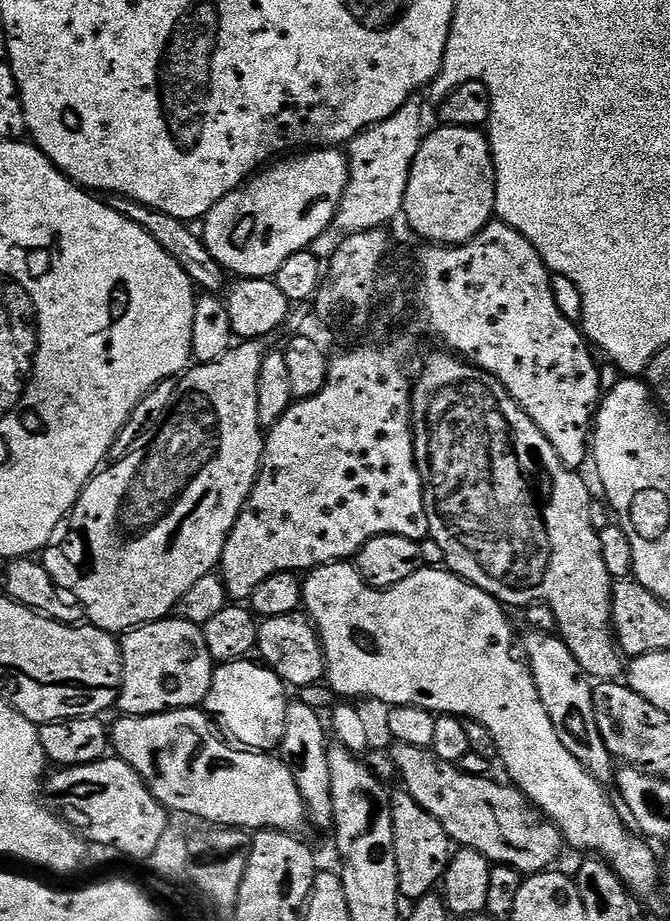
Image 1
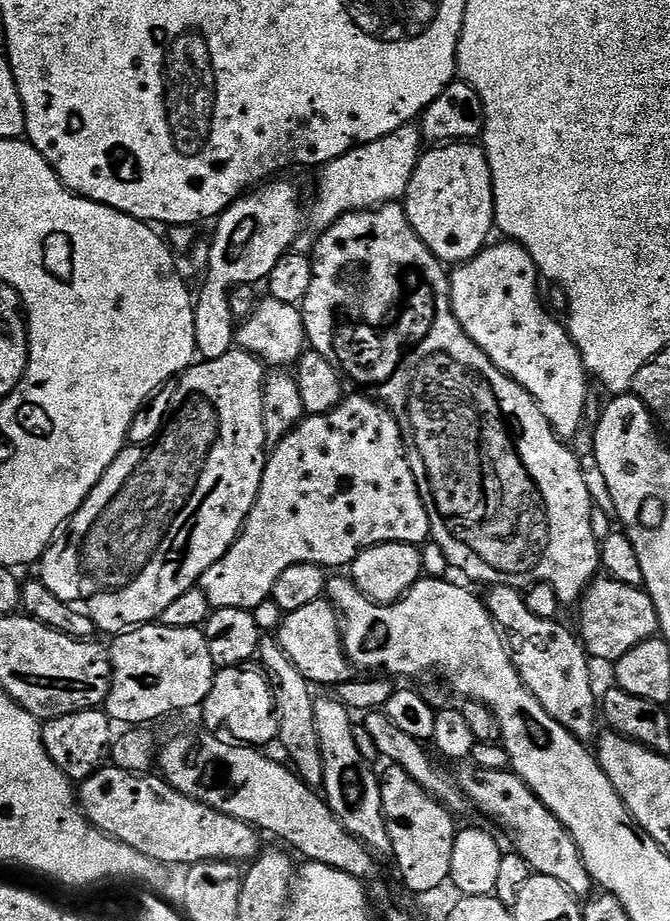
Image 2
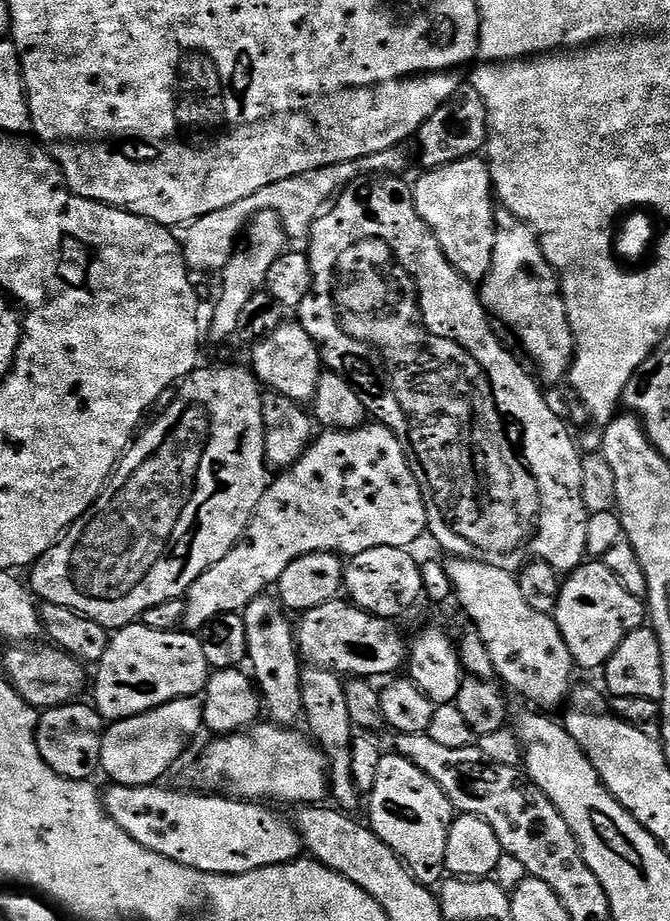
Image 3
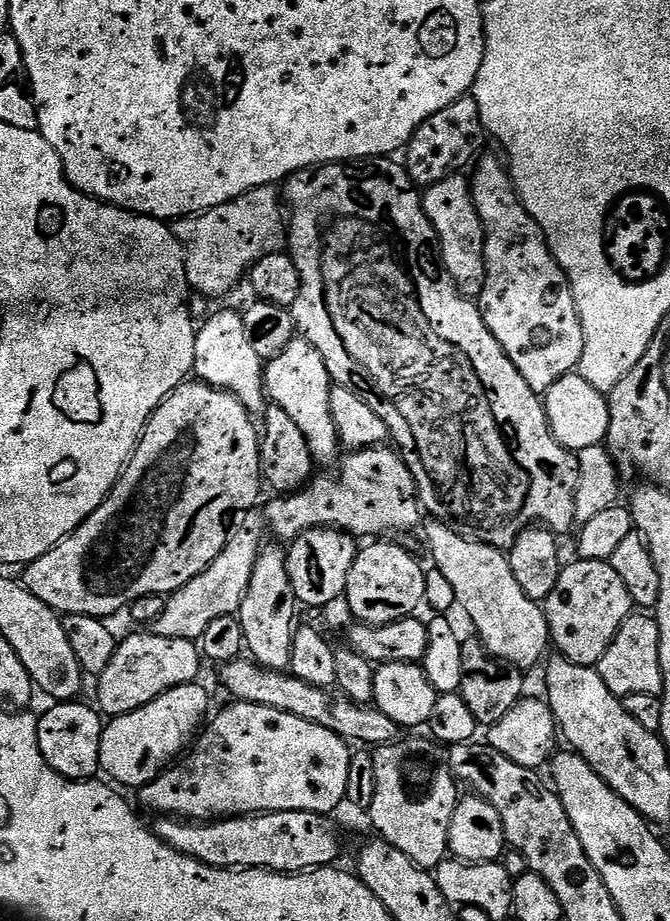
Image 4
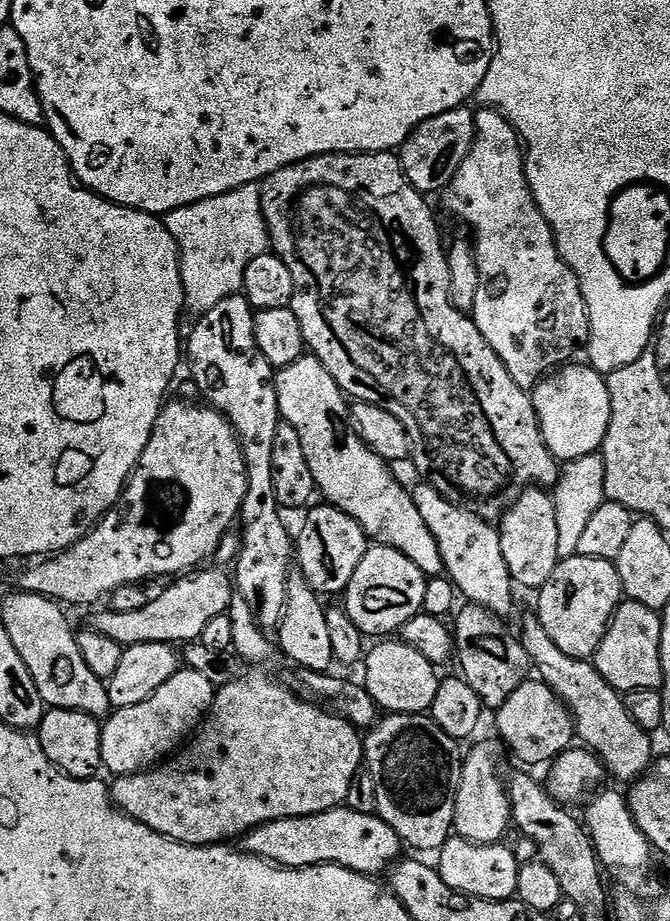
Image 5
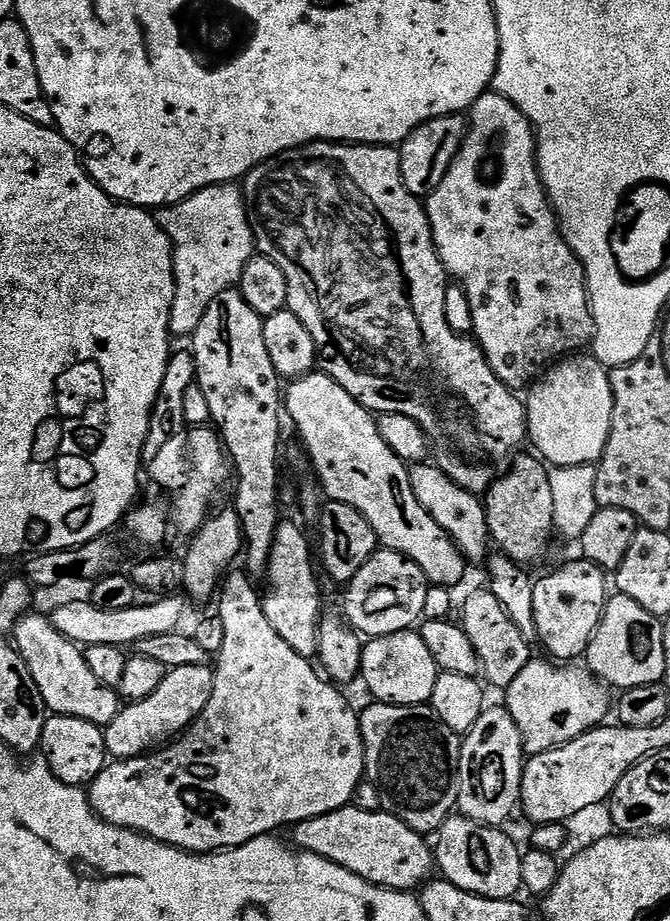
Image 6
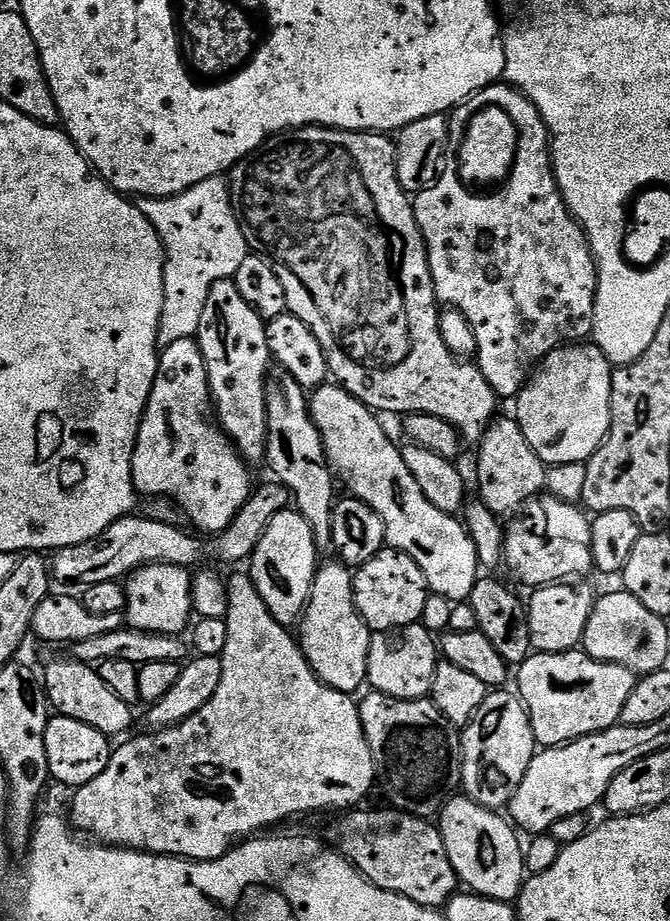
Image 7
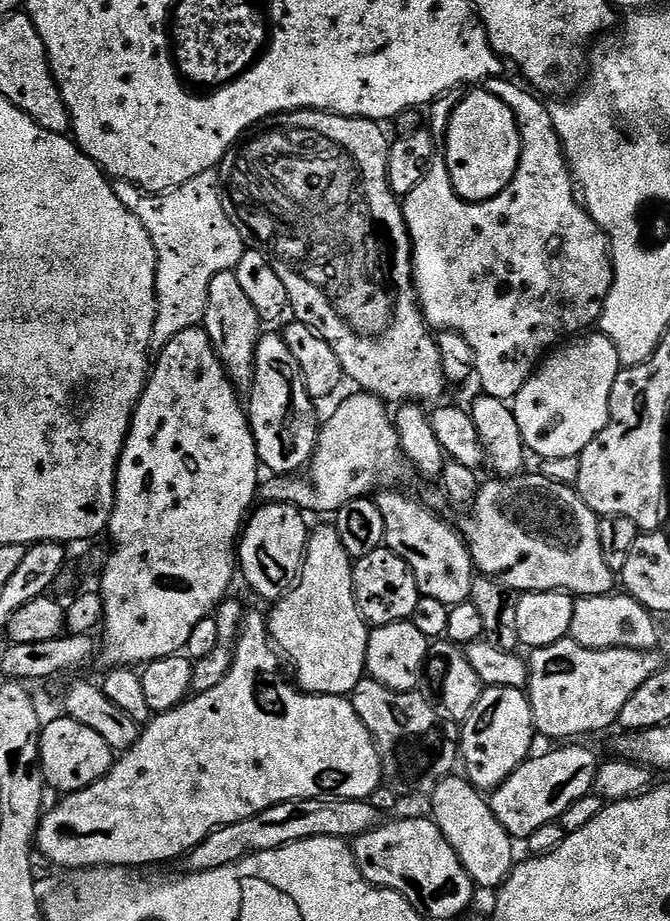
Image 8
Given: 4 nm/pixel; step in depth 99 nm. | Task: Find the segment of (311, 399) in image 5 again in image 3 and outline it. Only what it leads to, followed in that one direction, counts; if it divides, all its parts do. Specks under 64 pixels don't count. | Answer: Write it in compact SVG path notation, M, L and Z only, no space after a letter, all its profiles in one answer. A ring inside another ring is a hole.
M283 322L272 333L253 343L250 350L251 371L265 389L286 394L286 398L291 400L311 401L322 371L322 361L315 342L310 338L310 334L306 334L299 322Z

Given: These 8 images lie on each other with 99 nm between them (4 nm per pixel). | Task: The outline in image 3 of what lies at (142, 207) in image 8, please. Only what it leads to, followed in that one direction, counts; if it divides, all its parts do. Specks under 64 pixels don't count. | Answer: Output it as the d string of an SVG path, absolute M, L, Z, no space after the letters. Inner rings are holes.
M391 148L382 150L378 154L370 154L358 163L351 160L345 164L331 164L325 168L317 168L315 172L307 172L297 180L283 180L263 192L255 192L250 198L242 198L242 202L234 202L234 206L214 210L214 214L206 214L202 218L193 220L190 224L173 227L171 229L172 236L180 244L180 250L184 254L184 263L193 273L216 271L219 273L232 259L234 249L255 212L271 210L277 212L280 221L284 223L284 231L291 247L296 250L303 249L306 244L306 234L311 233L313 220L337 193L347 188L361 173L399 173L401 171L399 168L404 164L400 154L397 149Z

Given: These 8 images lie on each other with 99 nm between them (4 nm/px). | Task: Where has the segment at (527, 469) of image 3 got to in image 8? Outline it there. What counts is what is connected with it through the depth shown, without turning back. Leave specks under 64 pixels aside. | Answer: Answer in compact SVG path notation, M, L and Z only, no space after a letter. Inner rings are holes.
M309 108L301 112L284 112L281 116L273 116L267 126L261 127L231 152L227 152L218 171L224 209L228 211L229 218L237 226L247 229L251 243L253 240L256 243L253 245L258 246L259 251L271 258L274 271L277 272L278 278L282 278L286 286L291 315L296 315L293 317L299 323L310 326L326 342L330 342L330 350L338 354L338 362L342 366L345 377L349 381L353 380L359 391L368 392L389 405L399 406L405 402L425 402L424 400L438 399L443 394L444 388L446 389L446 381L440 370L436 336L424 321L416 298L416 281L412 279L412 234L404 221L401 201L393 194L388 181L390 136L387 136L380 128L383 127L375 120L363 120L357 116L339 116L333 112L315 112Z

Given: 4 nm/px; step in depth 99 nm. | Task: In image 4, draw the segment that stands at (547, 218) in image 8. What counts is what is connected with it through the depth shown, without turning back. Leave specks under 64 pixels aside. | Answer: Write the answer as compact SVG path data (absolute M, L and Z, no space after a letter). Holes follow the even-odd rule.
M481 155L478 160L480 169L470 176L472 197L480 221L484 223L486 286L478 297L478 307L484 315L490 334L498 338L502 350L506 350L510 362L514 362L518 374L526 378L526 386L530 386L530 390L538 394L546 394L550 386L558 382L558 378L573 375L579 369L584 349L582 322L576 309L568 275L560 269L560 263L552 255L544 231L524 209L520 195L516 193L516 187L512 184L512 173L508 171L505 161L499 155L483 156Z

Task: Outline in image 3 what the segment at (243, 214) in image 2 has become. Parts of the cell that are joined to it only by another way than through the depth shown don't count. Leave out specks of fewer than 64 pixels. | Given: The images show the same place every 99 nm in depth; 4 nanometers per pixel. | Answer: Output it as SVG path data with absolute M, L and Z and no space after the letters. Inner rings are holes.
M265 210L255 212L248 221L242 233L242 247L228 261L223 269L224 281L220 284L220 301L212 312L212 336L216 340L224 340L228 335L237 331L239 312L243 308L244 301L257 290L264 288L266 274L270 266L286 248L286 233L284 223L280 221L277 212ZM244 244L244 249L243 248ZM241 251L241 252L240 252Z

